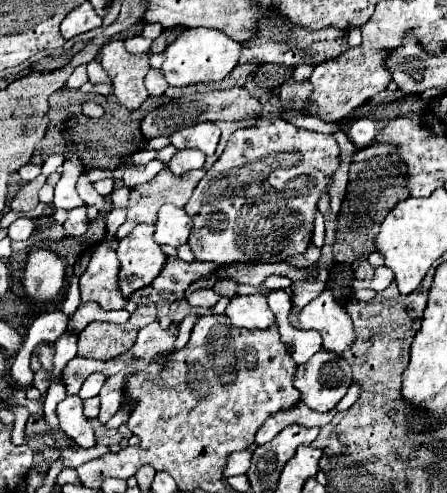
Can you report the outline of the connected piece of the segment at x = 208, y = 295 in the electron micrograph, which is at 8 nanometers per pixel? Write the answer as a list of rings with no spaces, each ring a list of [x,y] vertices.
[[[205,288],[205,290],[195,290],[187,296],[187,302],[191,306],[205,306],[205,308],[213,308],[217,302],[219,302],[219,294],[213,292],[211,288]]]

